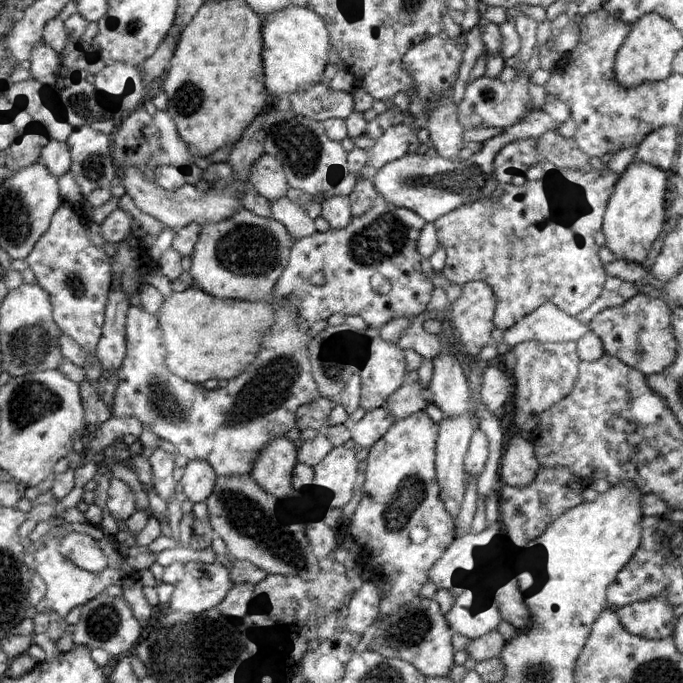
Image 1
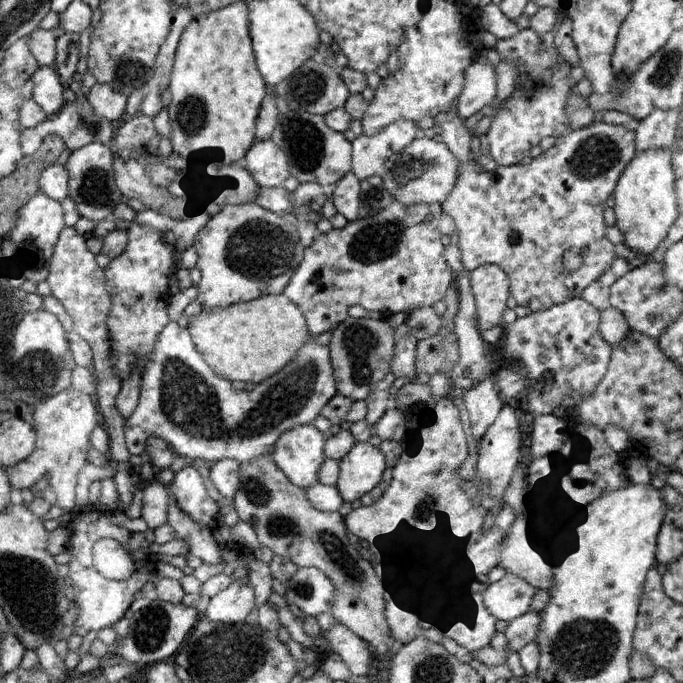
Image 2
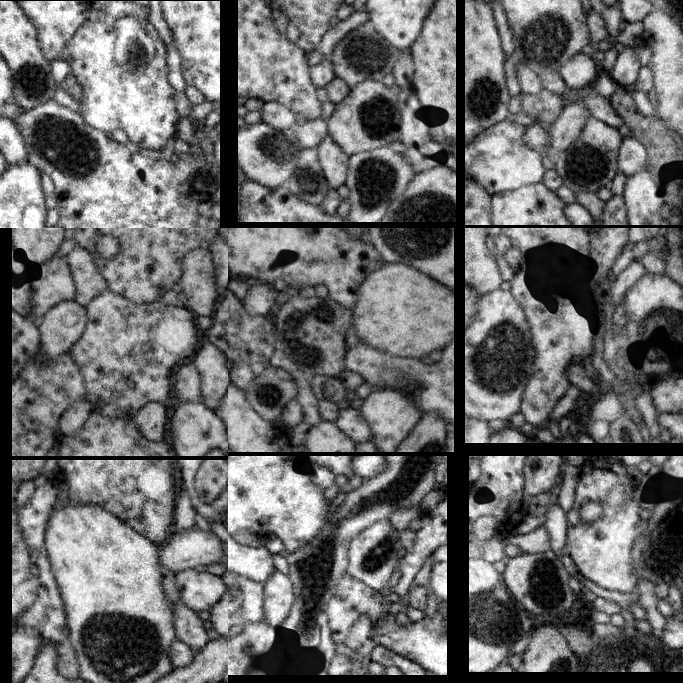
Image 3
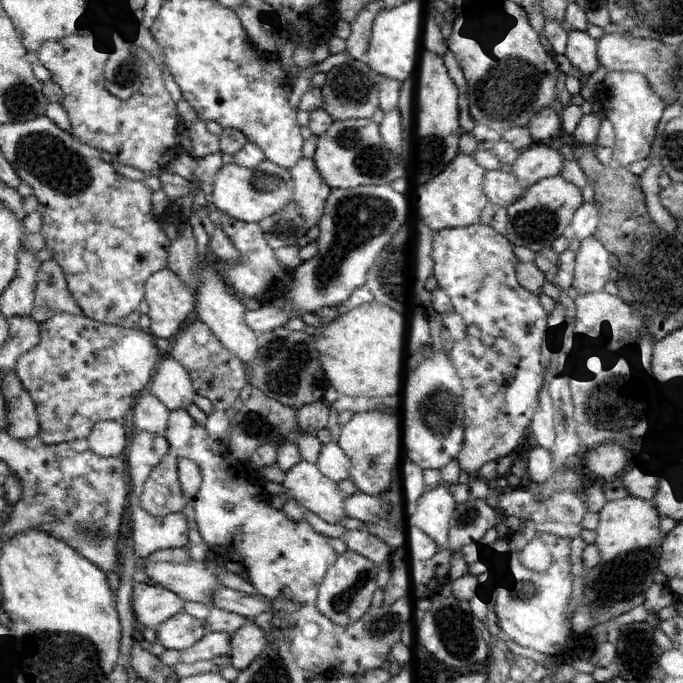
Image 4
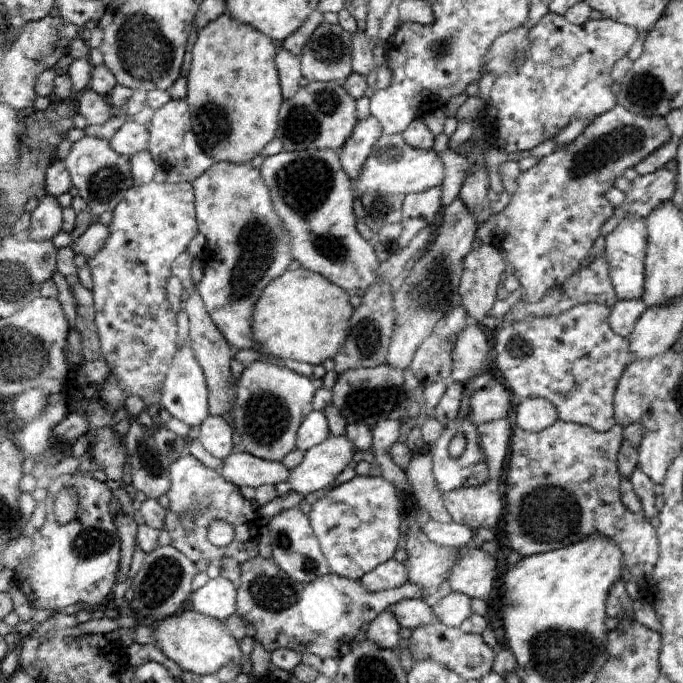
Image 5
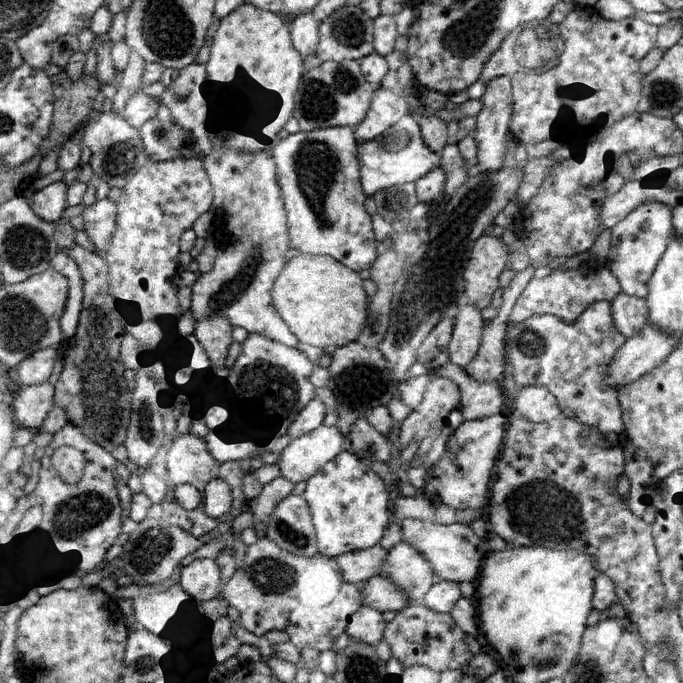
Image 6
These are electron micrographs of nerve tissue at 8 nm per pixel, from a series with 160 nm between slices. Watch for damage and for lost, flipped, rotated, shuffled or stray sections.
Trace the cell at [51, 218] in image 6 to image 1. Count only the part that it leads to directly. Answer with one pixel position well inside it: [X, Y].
[22, 207]

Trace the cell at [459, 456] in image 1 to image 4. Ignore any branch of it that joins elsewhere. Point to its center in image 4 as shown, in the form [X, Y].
[171, 385]

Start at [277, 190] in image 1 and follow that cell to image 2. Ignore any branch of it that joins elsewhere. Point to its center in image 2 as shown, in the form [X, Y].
[271, 168]

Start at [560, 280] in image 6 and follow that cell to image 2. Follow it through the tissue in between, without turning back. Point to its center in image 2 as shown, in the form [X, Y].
[598, 294]

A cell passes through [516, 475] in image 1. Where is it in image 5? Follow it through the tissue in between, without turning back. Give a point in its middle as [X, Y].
[536, 416]

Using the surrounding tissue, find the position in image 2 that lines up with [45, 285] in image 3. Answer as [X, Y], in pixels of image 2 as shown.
[642, 291]

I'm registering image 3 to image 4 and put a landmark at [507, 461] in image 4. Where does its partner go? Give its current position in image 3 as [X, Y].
[569, 403]

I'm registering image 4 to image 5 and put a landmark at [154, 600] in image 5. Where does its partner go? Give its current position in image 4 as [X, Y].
[459, 643]

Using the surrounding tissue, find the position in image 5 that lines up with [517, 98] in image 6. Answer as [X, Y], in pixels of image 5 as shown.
[500, 106]

